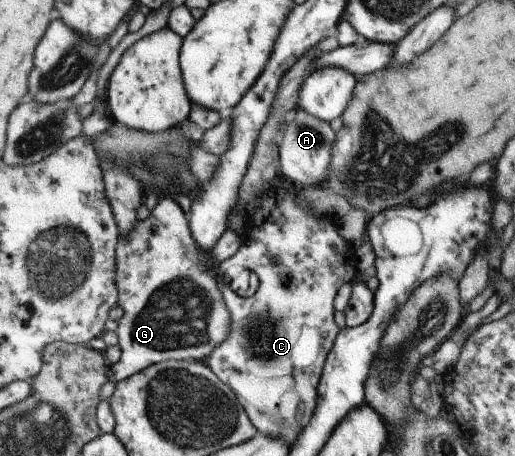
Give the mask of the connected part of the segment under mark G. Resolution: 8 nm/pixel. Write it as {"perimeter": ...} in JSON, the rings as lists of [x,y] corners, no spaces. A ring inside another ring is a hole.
{"perimeter":[[[168,197],[158,199],[149,217],[134,223],[128,235],[118,235],[114,249],[114,283],[118,290],[117,305],[122,309],[115,330],[120,357],[116,363],[106,362],[107,381],[126,379],[162,360],[194,359],[203,362],[212,348],[222,343],[226,335],[230,335],[230,311],[226,311],[226,305],[218,291],[216,268],[221,261],[232,257],[240,244],[240,237],[226,228],[210,253],[202,251],[190,235],[190,227],[182,210]]]}

